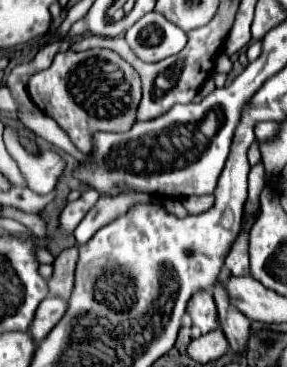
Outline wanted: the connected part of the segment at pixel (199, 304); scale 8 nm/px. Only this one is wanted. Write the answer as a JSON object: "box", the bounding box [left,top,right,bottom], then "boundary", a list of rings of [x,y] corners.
{"box":[187,290,219,334],"boundary":[[[199,290],[197,294],[193,294],[193,298],[189,300],[189,306],[187,306],[187,314],[193,320],[193,326],[197,326],[201,330],[201,334],[207,334],[207,332],[219,328],[217,308],[213,302],[211,290]]]}

